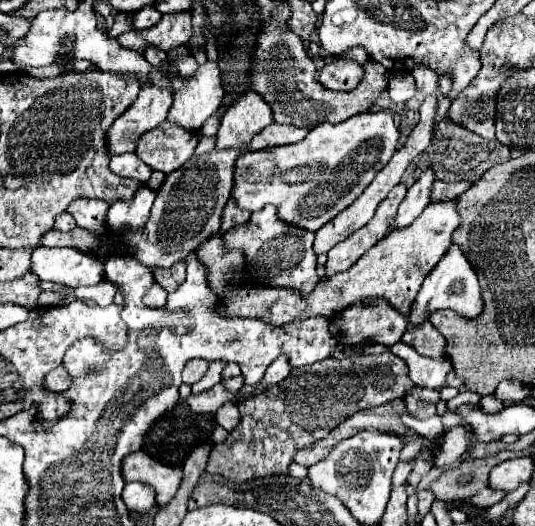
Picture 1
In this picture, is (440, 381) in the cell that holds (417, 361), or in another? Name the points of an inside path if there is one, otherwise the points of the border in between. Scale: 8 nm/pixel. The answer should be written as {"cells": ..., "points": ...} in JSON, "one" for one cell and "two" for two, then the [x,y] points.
{"cells":"one","points":[[435,364]]}

